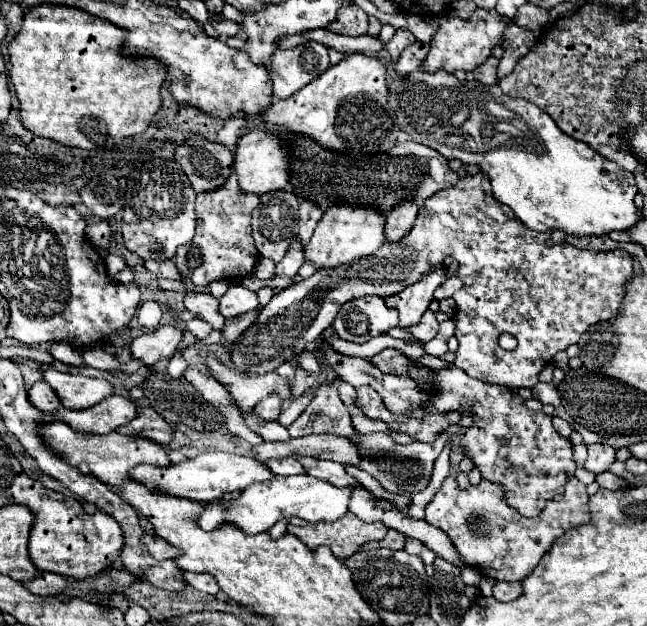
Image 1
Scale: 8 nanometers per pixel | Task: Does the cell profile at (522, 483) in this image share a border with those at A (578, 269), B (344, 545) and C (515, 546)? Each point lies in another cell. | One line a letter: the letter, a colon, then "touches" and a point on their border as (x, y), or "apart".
A: touches (478, 378)
B: apart
C: touches (514, 507)

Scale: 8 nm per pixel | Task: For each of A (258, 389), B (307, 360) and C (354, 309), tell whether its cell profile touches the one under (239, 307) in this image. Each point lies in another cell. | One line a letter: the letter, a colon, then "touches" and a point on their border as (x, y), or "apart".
A: apart
B: apart
C: apart

